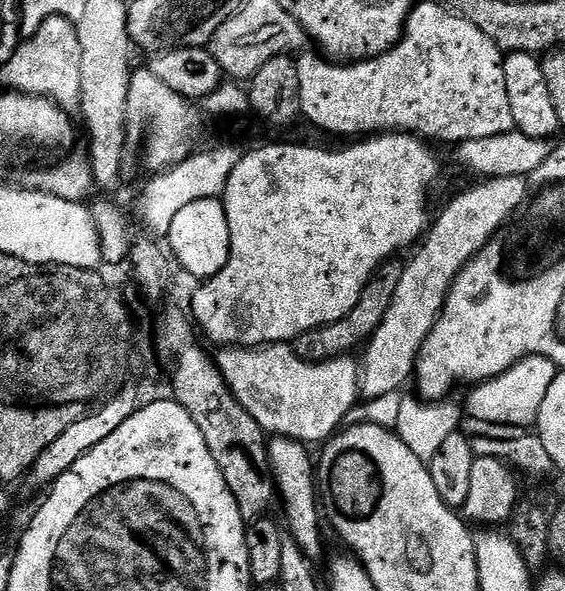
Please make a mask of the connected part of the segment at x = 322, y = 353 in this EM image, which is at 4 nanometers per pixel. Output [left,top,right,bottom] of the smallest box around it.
[291,261,404,362]

